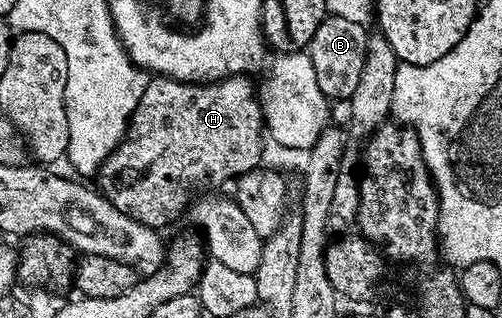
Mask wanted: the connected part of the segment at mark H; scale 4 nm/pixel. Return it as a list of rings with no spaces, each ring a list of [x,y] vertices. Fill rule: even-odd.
[[[228,75],[225,79],[217,79],[214,83],[182,83],[176,79],[168,79],[166,77],[155,77],[150,80],[145,89],[145,93],[141,93],[141,101],[137,105],[137,109],[133,109],[131,114],[131,122],[127,124],[127,134],[124,135],[123,141],[115,146],[115,151],[109,153],[109,157],[99,166],[97,172],[98,190],[107,198],[114,207],[121,209],[121,213],[125,213],[129,217],[133,217],[138,223],[143,223],[147,227],[163,229],[166,223],[171,223],[179,214],[188,210],[189,204],[192,202],[193,194],[191,190],[194,187],[207,187],[211,189],[219,189],[223,182],[234,180],[240,175],[256,170],[260,166],[259,163],[263,159],[263,139],[265,143],[265,124],[263,121],[263,106],[259,103],[256,84],[250,83],[247,75]]]

